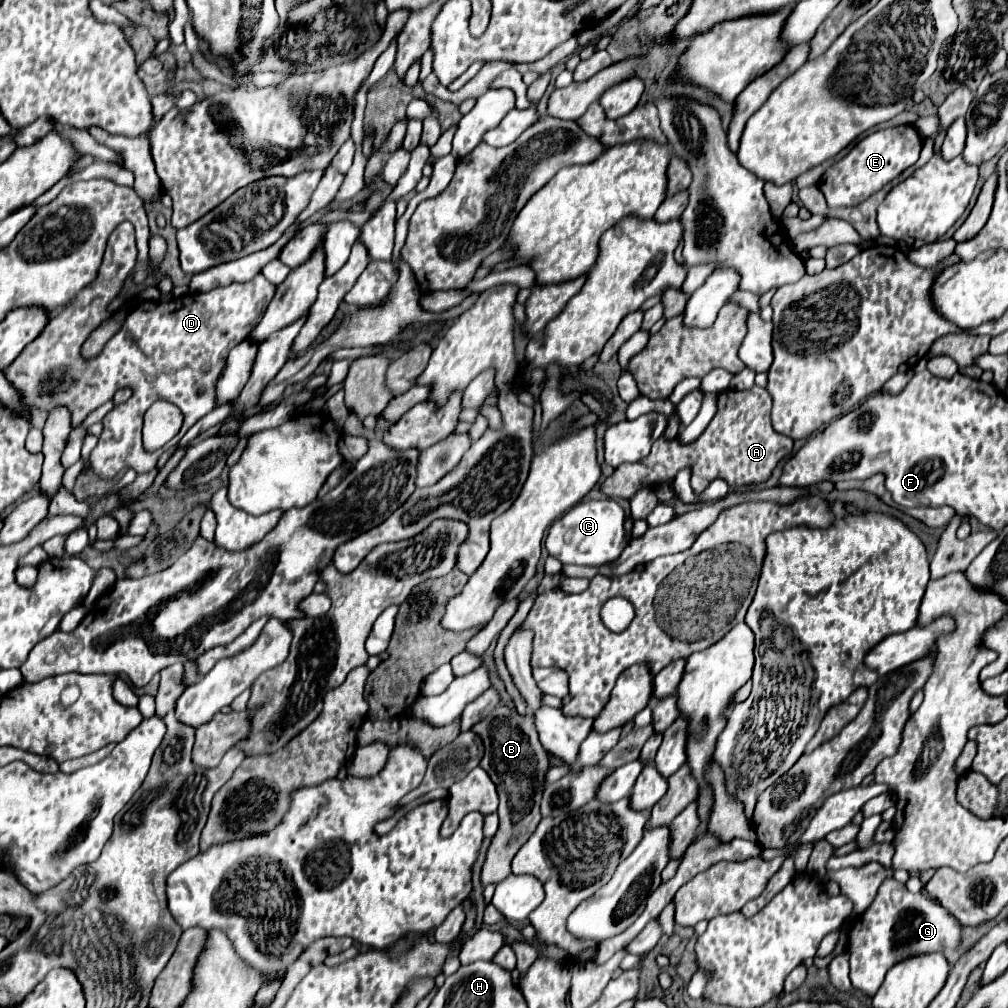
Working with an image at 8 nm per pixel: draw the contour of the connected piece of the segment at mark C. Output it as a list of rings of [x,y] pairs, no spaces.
[[[582,500],[578,506],[570,508],[562,518],[558,518],[546,536],[546,550],[552,558],[558,558],[562,564],[584,564],[584,566],[600,566],[620,556],[626,548],[626,532],[624,532],[624,510],[612,500]]]

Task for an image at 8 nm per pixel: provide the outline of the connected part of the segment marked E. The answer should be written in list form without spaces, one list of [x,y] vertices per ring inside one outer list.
[[[912,124],[892,126],[876,130],[874,134],[862,138],[842,160],[832,164],[820,178],[818,188],[824,192],[828,208],[840,206],[856,206],[878,192],[884,184],[912,166],[922,150],[922,138]]]

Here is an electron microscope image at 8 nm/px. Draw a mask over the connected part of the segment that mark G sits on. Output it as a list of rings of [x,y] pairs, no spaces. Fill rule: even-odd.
[[[886,880],[880,886],[872,906],[852,922],[848,932],[846,950],[850,952],[852,986],[872,998],[894,964],[918,954],[946,952],[946,948],[956,950],[960,944],[962,924],[942,904],[926,894],[912,894],[906,884]]]

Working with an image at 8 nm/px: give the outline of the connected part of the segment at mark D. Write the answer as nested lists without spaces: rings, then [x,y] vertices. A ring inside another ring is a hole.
[[[122,222],[108,238],[102,270],[98,272],[96,282],[86,286],[68,306],[64,306],[46,324],[42,334],[4,370],[6,378],[20,390],[24,404],[30,410],[36,406],[50,412],[54,406],[68,406],[74,428],[88,416],[88,412],[96,410],[98,404],[110,402],[118,389],[128,387],[134,390],[126,404],[114,406],[114,410],[110,410],[102,420],[104,430],[98,438],[96,452],[90,456],[92,470],[96,468],[94,472],[100,478],[114,478],[126,468],[134,468],[138,474],[150,472],[160,454],[176,446],[186,430],[214,408],[214,388],[226,364],[228,352],[238,346],[238,342],[242,342],[260,322],[276,288],[258,274],[254,280],[244,284],[230,284],[210,292],[188,292],[186,296],[172,298],[170,302],[134,304],[124,326],[108,340],[98,358],[84,362],[78,350],[88,334],[108,318],[106,306],[114,294],[120,292],[124,278],[136,262],[136,254],[134,226],[130,222]],[[156,400],[176,404],[184,414],[184,424],[170,444],[158,452],[148,452],[142,444],[142,418],[146,408],[150,408]]]

